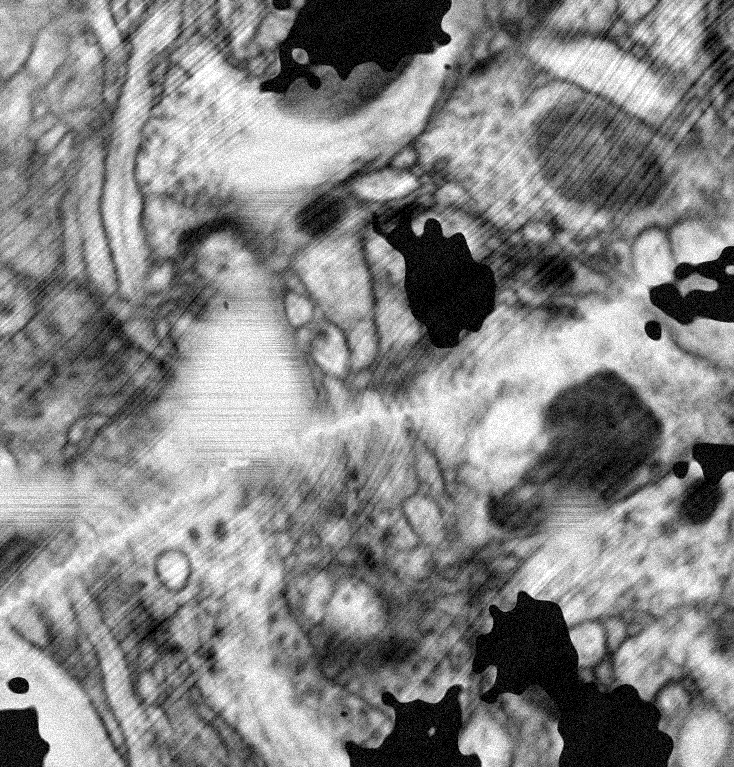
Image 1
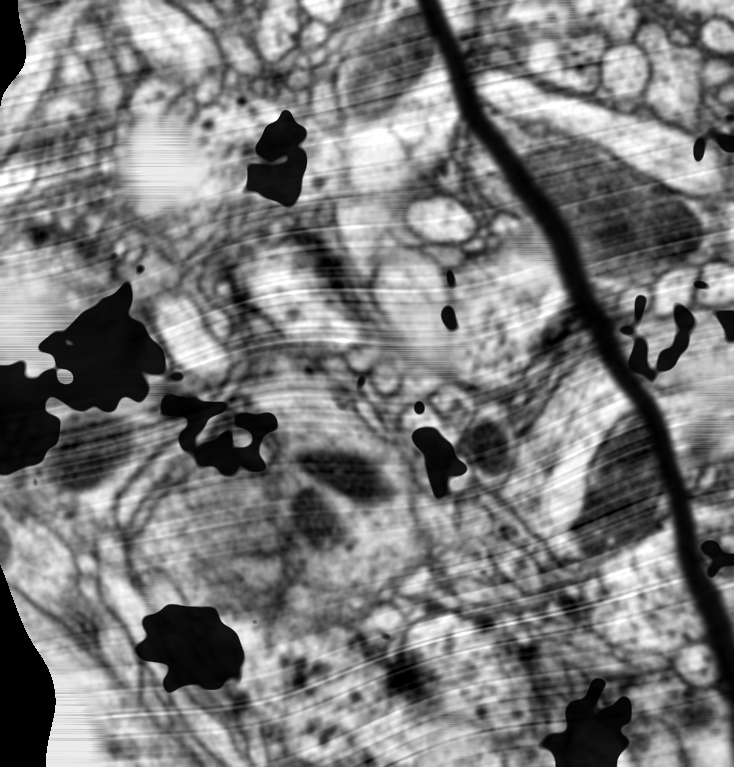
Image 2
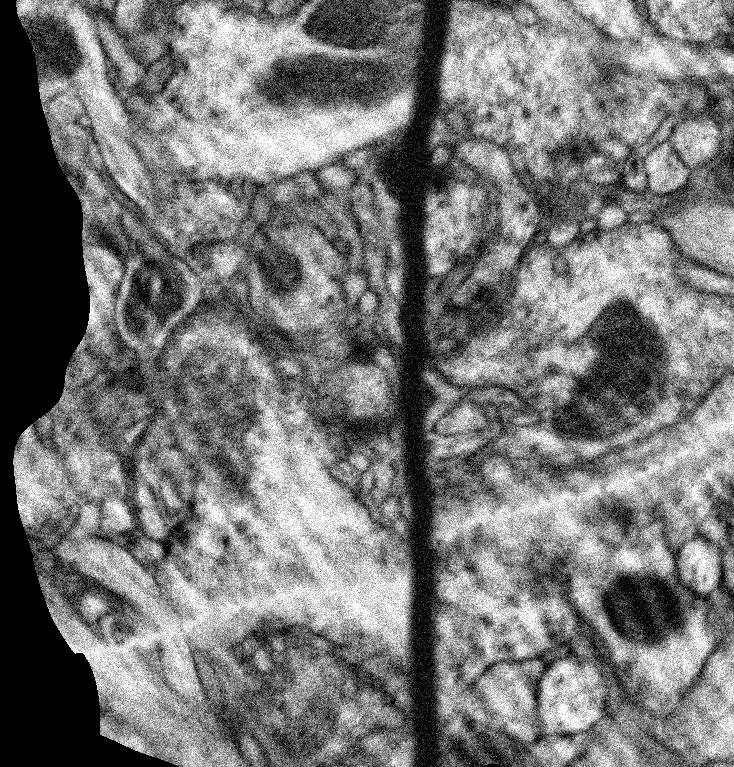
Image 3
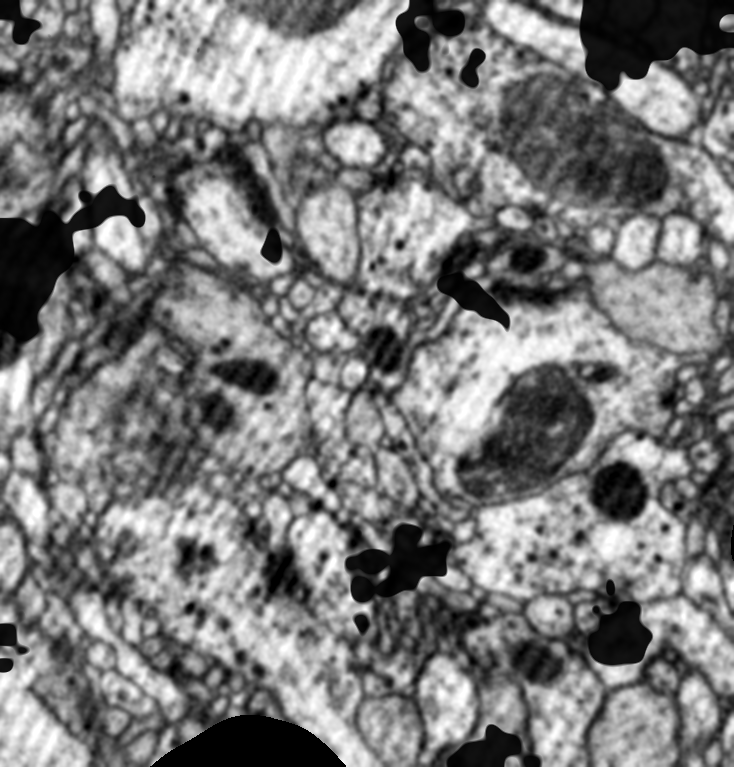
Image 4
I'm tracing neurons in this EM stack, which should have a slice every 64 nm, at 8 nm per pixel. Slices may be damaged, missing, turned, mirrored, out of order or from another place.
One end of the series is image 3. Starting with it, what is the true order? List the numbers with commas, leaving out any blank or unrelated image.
3, 1, 4, 2

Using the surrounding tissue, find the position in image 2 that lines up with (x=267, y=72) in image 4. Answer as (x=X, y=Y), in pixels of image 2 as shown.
(x=345, y=162)

